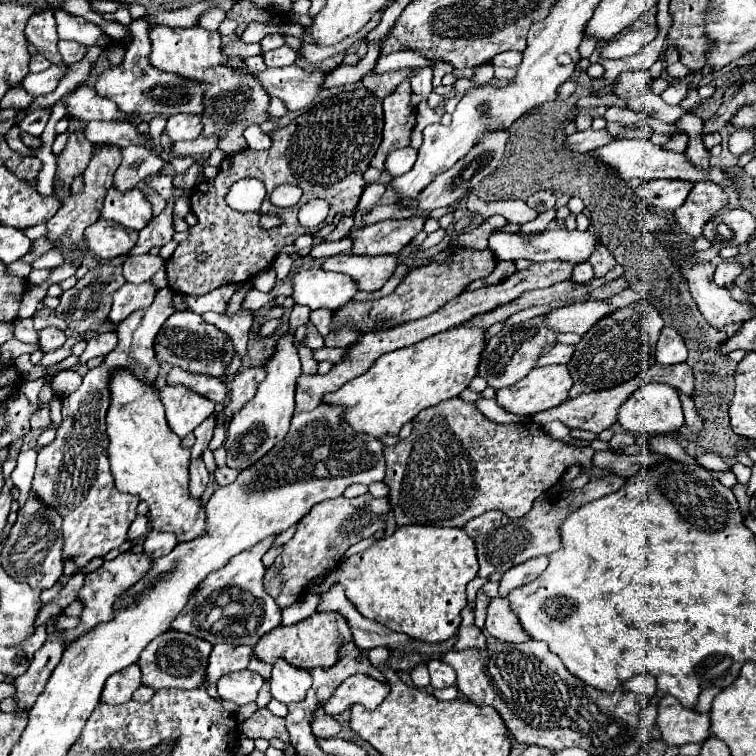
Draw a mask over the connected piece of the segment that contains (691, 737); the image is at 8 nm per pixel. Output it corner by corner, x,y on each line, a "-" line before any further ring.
664,696
658,706
658,726
670,746
704,742
710,736
710,714
694,712
684,708
676,698

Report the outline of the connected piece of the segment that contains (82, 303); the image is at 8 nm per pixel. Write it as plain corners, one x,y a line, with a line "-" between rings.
116,258
112,262
100,264
92,270
88,270
74,288
66,290
60,296
60,306
56,308
56,316
68,322
68,330
74,334
96,334
98,328
106,322
106,316
112,306
112,296
114,292
126,282
122,276
122,264
124,258

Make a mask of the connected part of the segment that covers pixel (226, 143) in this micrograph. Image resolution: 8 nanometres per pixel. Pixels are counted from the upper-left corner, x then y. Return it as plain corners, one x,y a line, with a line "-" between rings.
164,24
152,26
148,30
150,42
152,42
152,54
150,62
152,66
164,70
164,72
174,72
184,78
200,80
204,84
210,84
208,96
204,96
204,114
202,114
202,124
204,124
204,136
206,134
220,134
220,144
218,148
230,156
232,152
238,152
240,148
246,148
246,140
242,136
246,126
252,124
264,124
268,122
268,102
270,96
252,80
252,74
236,72
234,68
224,66
226,56
222,54
222,40
218,32
204,30
202,26
194,28
170,28

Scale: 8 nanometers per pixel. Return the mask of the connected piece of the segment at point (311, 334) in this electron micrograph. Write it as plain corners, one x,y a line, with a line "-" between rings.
311,322
307,325
307,332
304,340
305,346
311,348
312,350
324,346
324,338
320,335
316,327

